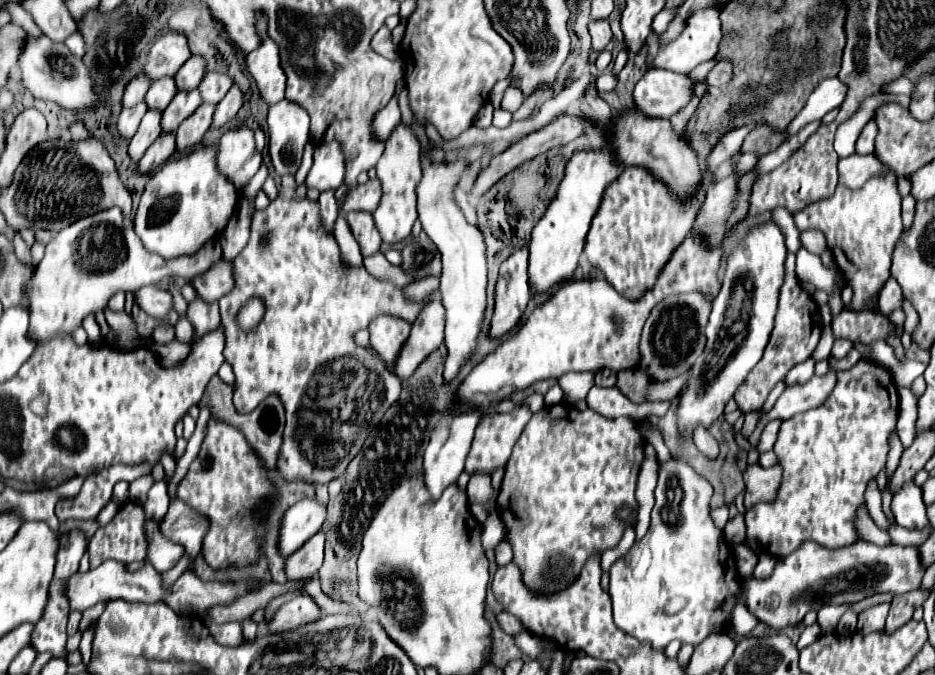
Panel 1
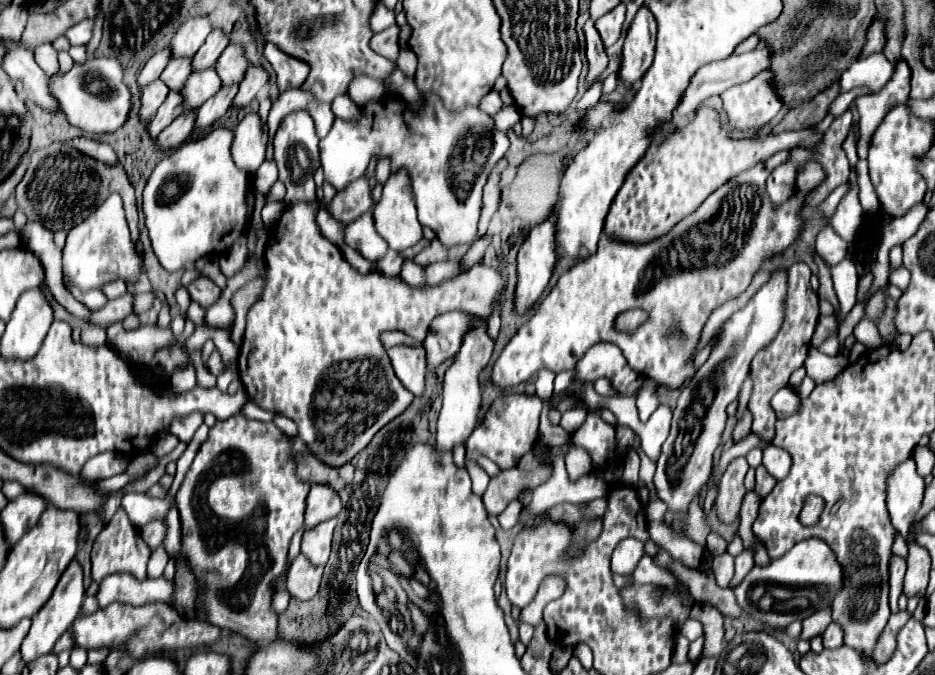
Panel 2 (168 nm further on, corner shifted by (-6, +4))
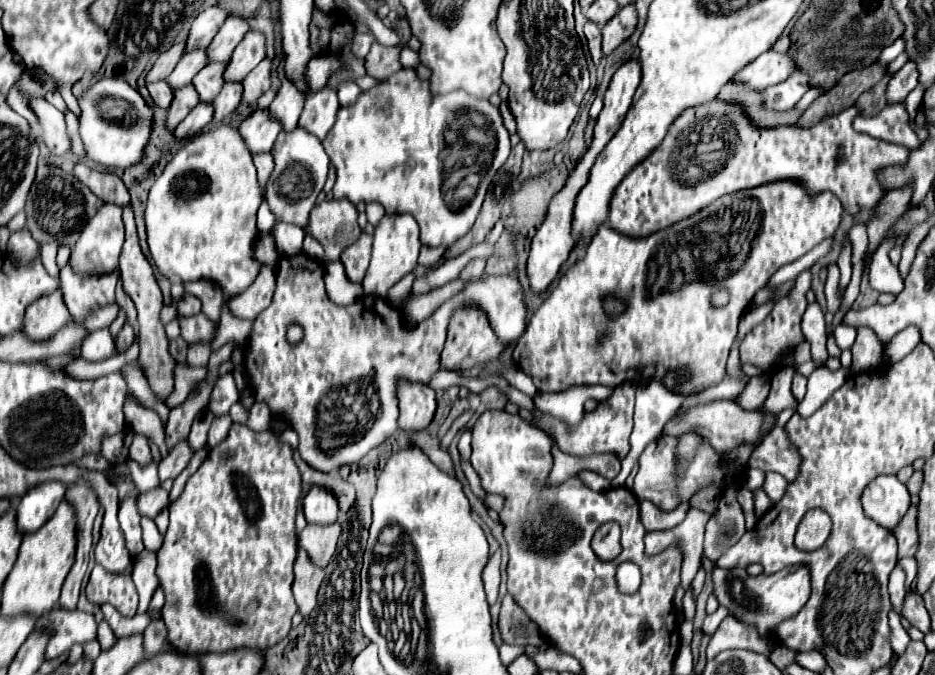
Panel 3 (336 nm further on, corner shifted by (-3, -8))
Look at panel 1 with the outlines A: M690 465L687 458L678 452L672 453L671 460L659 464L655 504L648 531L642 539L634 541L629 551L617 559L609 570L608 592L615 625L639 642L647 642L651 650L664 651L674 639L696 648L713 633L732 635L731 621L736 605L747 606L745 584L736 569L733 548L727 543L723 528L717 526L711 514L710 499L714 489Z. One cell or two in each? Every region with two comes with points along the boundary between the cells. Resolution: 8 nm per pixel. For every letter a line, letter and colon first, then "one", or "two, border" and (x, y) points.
A: one

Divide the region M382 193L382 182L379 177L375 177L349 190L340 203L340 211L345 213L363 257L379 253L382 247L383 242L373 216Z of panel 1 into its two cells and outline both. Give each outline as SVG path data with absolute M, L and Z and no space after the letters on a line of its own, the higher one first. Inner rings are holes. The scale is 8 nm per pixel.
M379 177L370 179L364 185L358 185L349 190L340 203L340 211L348 214L350 211L366 211L373 213L380 204L382 197L382 182Z
M350 211L345 216L362 256L367 257L379 253L383 242L376 228L373 213Z

